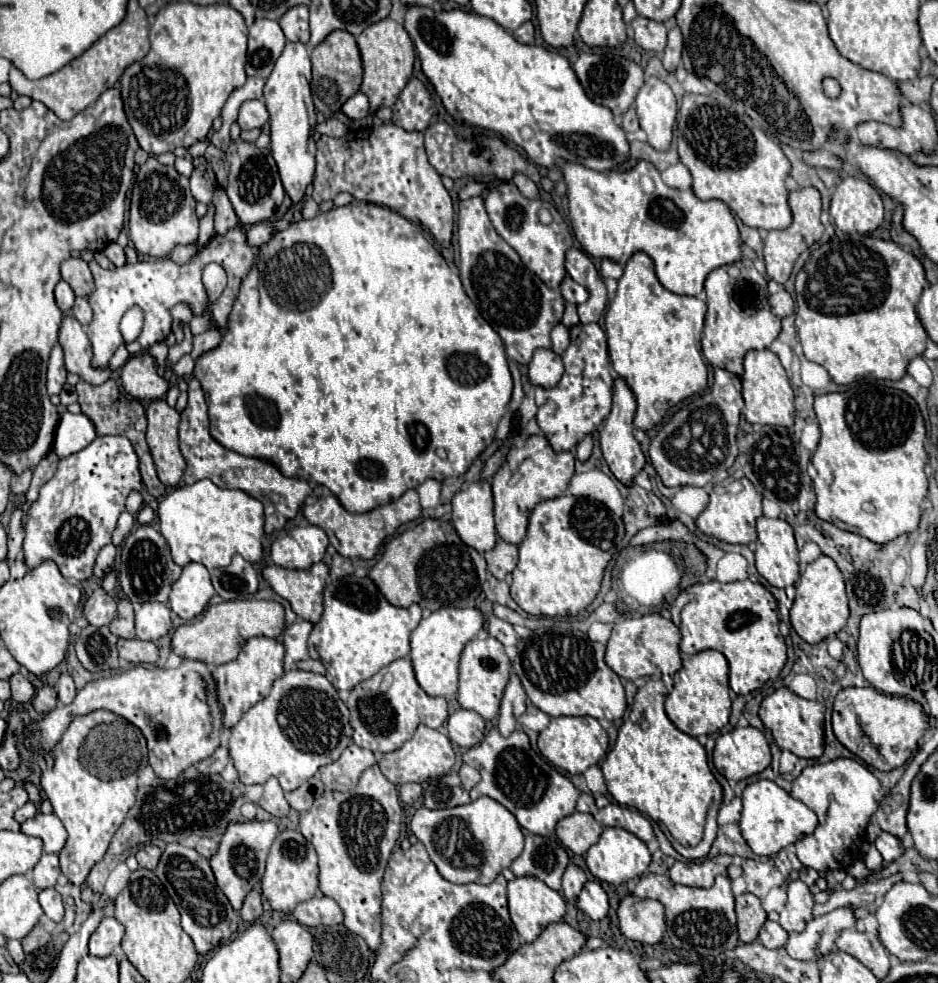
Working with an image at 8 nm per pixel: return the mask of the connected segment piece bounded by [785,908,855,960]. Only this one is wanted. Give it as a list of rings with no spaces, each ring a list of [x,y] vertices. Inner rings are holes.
[[[837,908],[829,914],[813,918],[803,932],[789,936],[785,950],[795,960],[819,960],[835,946],[837,936],[855,924],[851,908]]]

